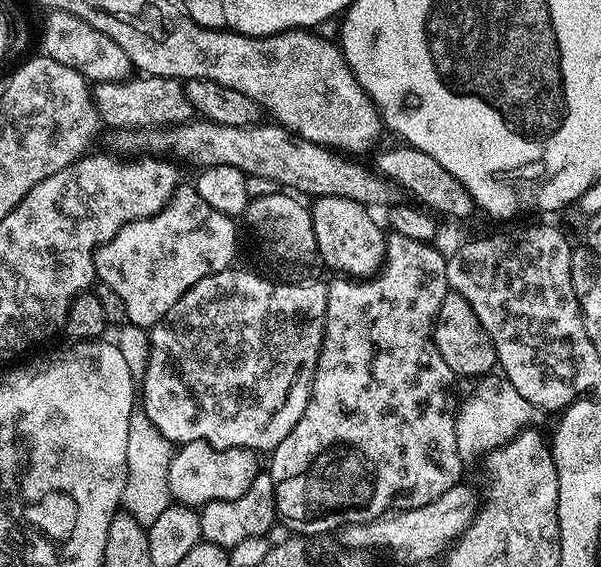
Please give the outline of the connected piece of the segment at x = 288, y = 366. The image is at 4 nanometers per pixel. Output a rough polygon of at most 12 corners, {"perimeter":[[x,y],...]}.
{"perimeter":[[231,266],[149,329],[146,416],[266,454],[308,406],[326,284]]}

